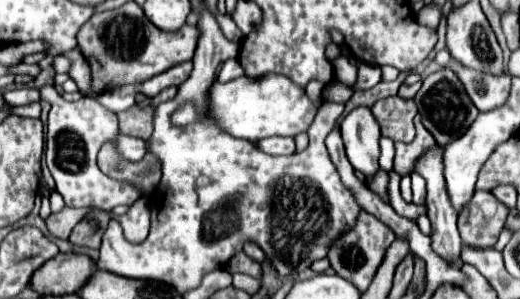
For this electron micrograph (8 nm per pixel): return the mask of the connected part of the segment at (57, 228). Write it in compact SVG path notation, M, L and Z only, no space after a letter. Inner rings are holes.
M64 207L60 213L52 213L46 219L48 231L58 237L58 239L68 239L72 229L76 227L78 221L82 221L82 217L90 213L90 209L72 209L72 207Z

